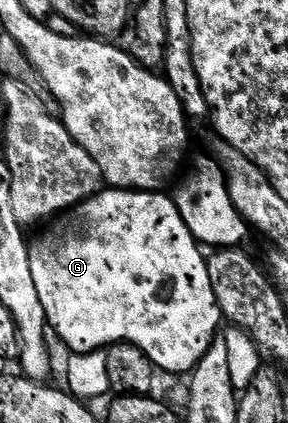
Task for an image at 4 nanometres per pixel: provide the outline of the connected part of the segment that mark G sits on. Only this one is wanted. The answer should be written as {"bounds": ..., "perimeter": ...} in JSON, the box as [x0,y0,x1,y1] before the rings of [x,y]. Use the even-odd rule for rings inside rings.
{"bounds":[29,189,224,376],"perimeter":[[[100,189],[98,194],[94,194],[93,197],[77,203],[70,210],[58,215],[46,227],[48,230],[36,242],[30,243],[29,268],[33,272],[33,284],[37,286],[37,296],[45,308],[47,325],[53,334],[56,334],[68,346],[68,351],[71,354],[102,351],[113,342],[131,342],[137,348],[141,348],[141,352],[145,352],[145,356],[149,356],[149,360],[153,360],[153,364],[157,364],[168,374],[172,376],[185,374],[187,376],[205,356],[211,342],[216,338],[219,322],[224,321],[224,316],[217,304],[213,284],[209,280],[207,258],[205,254],[202,254],[204,251],[201,249],[200,243],[196,242],[194,236],[189,232],[189,228],[185,228],[185,220],[181,220],[181,212],[177,212],[174,197],[167,195],[166,198],[165,195],[166,193],[150,190]]]}

